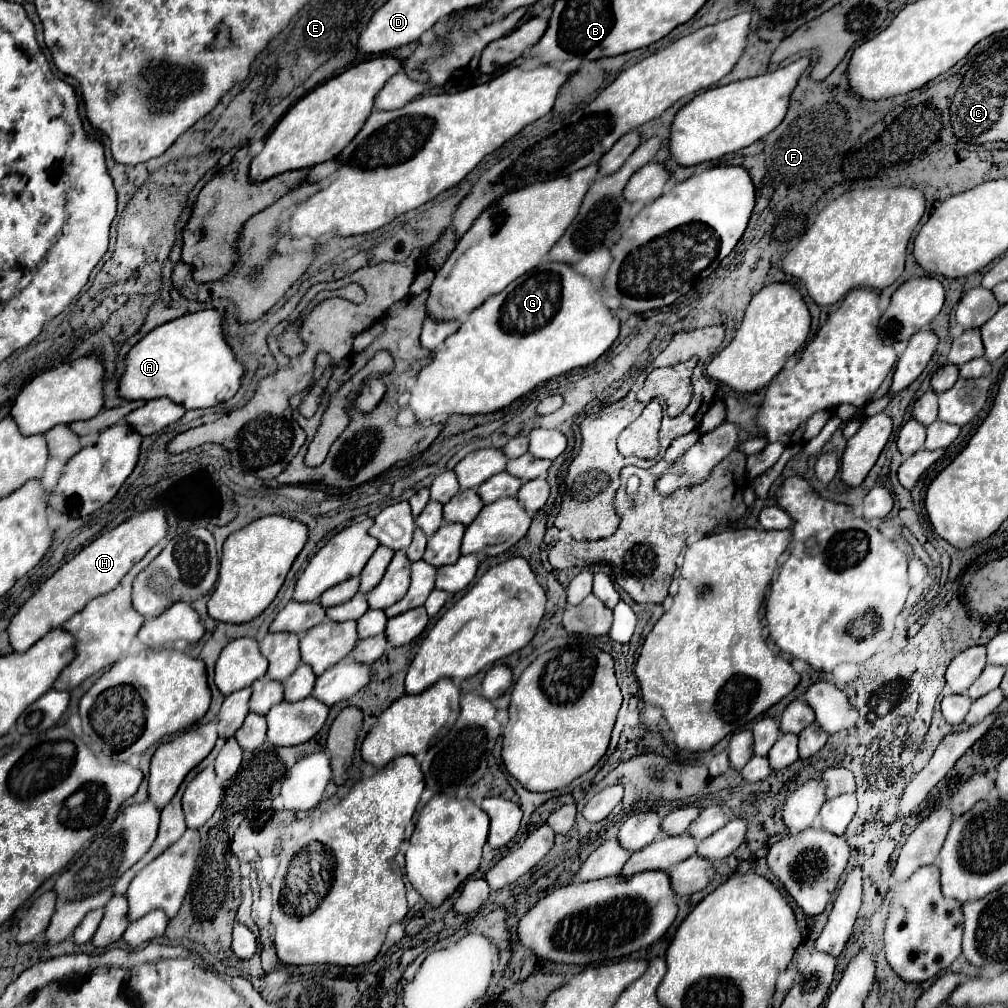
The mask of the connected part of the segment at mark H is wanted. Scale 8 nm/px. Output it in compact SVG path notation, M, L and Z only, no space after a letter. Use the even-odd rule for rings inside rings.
M158 507L130 517L116 529L104 533L102 537L86 545L72 561L62 565L46 583L42 583L40 589L12 617L8 627L12 649L18 653L30 649L48 631L60 627L74 613L84 609L88 601L112 591L122 581L122 577L132 569L132 565L138 563L154 545L166 539L166 535L168 535L166 511Z

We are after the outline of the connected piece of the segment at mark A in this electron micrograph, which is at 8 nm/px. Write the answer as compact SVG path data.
M204 309L168 321L142 337L126 357L126 371L120 379L120 397L126 401L168 397L186 409L214 407L236 395L244 379L244 365L226 341L224 313Z

